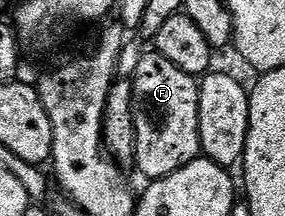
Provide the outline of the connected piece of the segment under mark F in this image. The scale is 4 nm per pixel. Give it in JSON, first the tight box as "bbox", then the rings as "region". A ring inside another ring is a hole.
{"bbox":[132,51,202,179],"region":[[[149,51],[138,61],[132,74],[132,95],[134,96],[134,155],[133,164],[138,164],[146,179],[167,177],[180,167],[199,160],[202,152],[200,131],[198,130],[198,86],[199,82],[192,75],[180,71],[176,63],[168,63],[164,55]]]}

